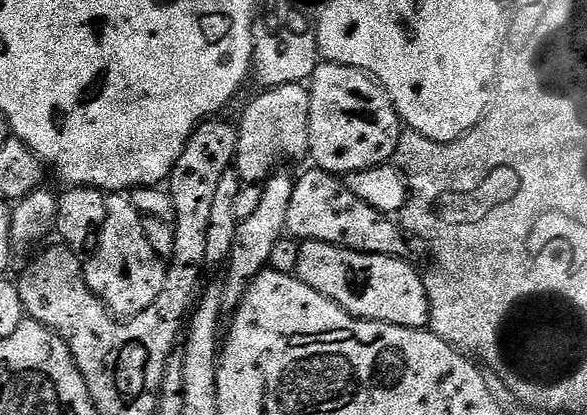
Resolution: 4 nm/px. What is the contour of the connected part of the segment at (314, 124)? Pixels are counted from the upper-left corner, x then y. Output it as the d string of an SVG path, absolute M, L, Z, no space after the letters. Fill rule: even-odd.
M324 61L323 66L316 65L309 79L309 89L311 92L311 103L309 104L309 140L307 141L307 149L309 158L312 158L314 165L320 170L328 170L329 173L336 176L345 176L352 170L363 170L365 167L378 166L386 163L389 156L395 153L395 143L401 133L401 119L395 106L391 102L391 97L383 91L382 86L364 70L358 70L352 66L342 66L336 62Z

